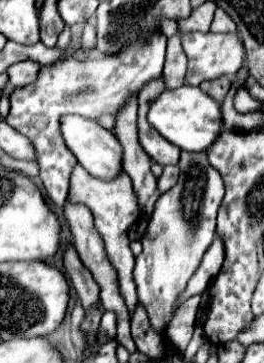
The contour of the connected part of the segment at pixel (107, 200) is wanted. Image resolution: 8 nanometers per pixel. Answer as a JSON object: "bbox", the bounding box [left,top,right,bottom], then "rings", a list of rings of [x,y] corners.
{"bbox":[69,163,141,315],"rings":[[[79,163],[71,173],[71,189],[69,189],[69,201],[81,201],[83,205],[89,205],[93,217],[95,217],[95,229],[101,235],[101,239],[105,241],[105,249],[109,255],[111,265],[117,271],[119,277],[119,291],[125,299],[125,305],[129,309],[129,315],[135,313],[137,307],[137,293],[135,293],[135,285],[133,285],[133,261],[135,255],[129,249],[129,229],[139,221],[141,217],[141,207],[137,201],[137,195],[133,191],[133,183],[131,177],[121,171],[113,181],[103,181],[99,177],[93,177],[89,171],[85,171]]]}

